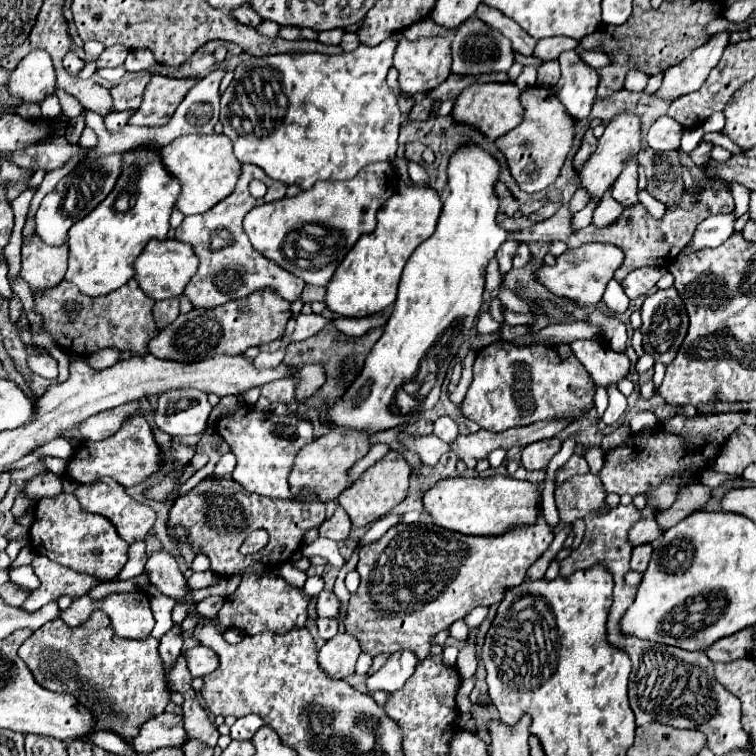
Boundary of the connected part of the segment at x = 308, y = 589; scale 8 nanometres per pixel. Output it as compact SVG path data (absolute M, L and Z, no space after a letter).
M320 575L308 577L308 581L306 581L306 585L304 585L304 593L306 593L306 595L314 597L314 595L318 595L322 589L324 589L324 579L322 579Z

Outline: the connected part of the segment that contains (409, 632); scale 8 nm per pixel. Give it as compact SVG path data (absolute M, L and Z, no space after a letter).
M538 509L538 521L534 525L514 527L498 537L462 535L432 523L396 523L378 541L360 549L360 561L356 567L360 573L360 587L356 595L350 597L346 609L346 631L358 637L362 649L372 655L412 649L418 659L424 659L430 651L430 639L438 631L462 619L476 605L490 607L502 601L504 589L520 585L528 567L550 547L554 531L556 529L546 523L542 509Z

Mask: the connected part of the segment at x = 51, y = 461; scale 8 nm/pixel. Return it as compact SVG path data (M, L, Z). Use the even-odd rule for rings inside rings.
M44 456L42 459L45 461L46 468L48 471L58 475L62 476L66 473L66 466L68 464L68 459L60 459L50 456Z

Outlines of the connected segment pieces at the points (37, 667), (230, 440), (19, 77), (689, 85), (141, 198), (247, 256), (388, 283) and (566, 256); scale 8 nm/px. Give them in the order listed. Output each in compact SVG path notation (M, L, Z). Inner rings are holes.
M101 610L94 611L80 627L68 627L62 619L48 621L20 645L18 655L38 685L78 697L100 719L98 729L114 731L126 741L148 717L164 713L170 701L156 639L146 637L140 643L130 643L116 637L110 619Z
M242 405L232 415L222 417L216 423L216 431L224 437L224 441L236 455L238 465L232 473L232 479L238 481L246 491L274 499L298 499L306 503L318 503L318 497L310 497L310 493L306 493L306 497L294 497L288 485L288 473L294 467L294 457L298 455L298 449L312 441L310 421L300 421L294 415L280 417L272 411L260 413L258 409L254 409L254 405Z
M42 49L28 53L12 71L8 85L14 97L22 101L40 103L46 95L54 93L54 87L56 87L56 77L54 77L50 55Z
M720 31L720 33L712 35L710 41L706 45L700 45L698 49L694 49L694 53L690 57L686 57L686 61L666 69L658 95L666 101L672 101L674 97L692 93L698 87L702 87L702 83L706 81L710 71L718 65L722 51L728 45L728 37L730 37L730 31Z
M132 149L130 153L122 153L122 177L118 177L118 185L114 185L114 193L94 209L94 213L88 213L82 221L76 221L68 231L68 271L66 279L72 281L80 293L86 293L90 297L108 295L110 291L116 291L124 283L128 283L134 277L134 261L146 247L150 239L166 239L170 229L170 213L176 207L176 199L180 195L180 181L170 175L160 159L160 149Z
M246 163L246 165L242 165L242 175L240 175L232 195L228 195L226 199L222 199L218 205L214 205L212 209L208 209L202 215L184 217L182 225L176 229L176 239L190 243L200 259L200 267L198 267L196 275L190 279L190 283L184 289L184 293L190 297L194 307L218 307L222 303L242 299L242 297L250 295L252 291L258 291L264 287L274 289L280 297L284 297L290 303L300 299L304 281L294 277L292 273L286 273L274 261L262 257L262 253L258 253L250 245L250 239L242 229L242 219L252 207L268 203L268 201L276 201L276 197L284 197L286 189L288 189L286 183L266 177L266 173L262 169ZM252 179L260 179L266 183L268 193L262 199L254 199L248 193L248 183Z
M406 179L404 185L378 211L378 225L374 233L360 237L358 245L354 245L354 249L350 249L350 253L342 259L342 265L338 265L338 271L326 287L326 307L336 315L366 317L392 305L396 301L402 269L412 251L434 233L440 209L442 201L438 193L434 193L428 185L420 187Z
M586 243L578 249L568 249L564 251L554 267L544 265L536 275L544 287L548 287L552 293L560 297L568 297L582 307L586 305L598 305L602 299L602 293L608 285L608 281L614 277L614 271L622 265L624 255L616 245L610 243Z

